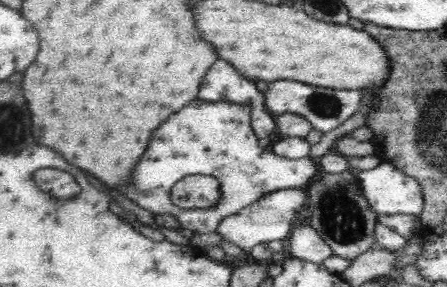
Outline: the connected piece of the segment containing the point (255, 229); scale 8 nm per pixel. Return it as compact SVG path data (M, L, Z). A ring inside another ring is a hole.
M287 188L272 191L265 194L255 203L237 211L236 214L228 215L219 223L217 232L223 238L241 246L245 254L259 243L275 241L275 239L287 239L294 226L299 222L303 214L307 214L307 190L301 188Z

